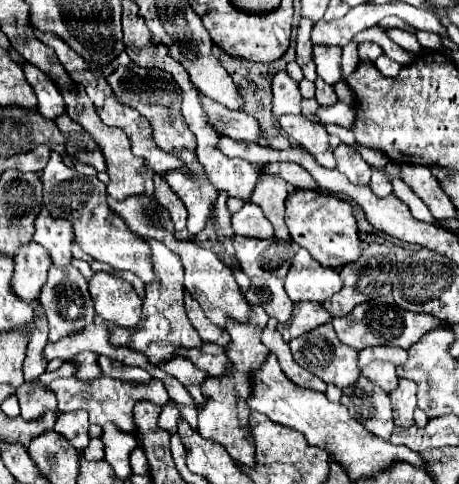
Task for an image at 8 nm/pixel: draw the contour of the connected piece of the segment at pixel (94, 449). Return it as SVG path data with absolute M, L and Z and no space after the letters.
M91 438L91 442L89 442L89 446L83 450L83 456L87 458L87 460L101 460L103 458L103 442L99 440L99 438Z

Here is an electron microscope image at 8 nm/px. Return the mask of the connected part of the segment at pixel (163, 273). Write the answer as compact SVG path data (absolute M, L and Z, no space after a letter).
M145 238L147 244L153 250L153 266L155 274L159 278L159 284L147 284L145 288L145 300L143 300L143 316L141 322L135 328L121 328L121 326L109 326L113 334L113 344L117 346L129 346L133 350L143 352L155 366L161 366L177 356L177 350L185 348L201 348L201 338L193 330L185 306L183 306L183 266L179 258L167 248L161 246L161 242Z

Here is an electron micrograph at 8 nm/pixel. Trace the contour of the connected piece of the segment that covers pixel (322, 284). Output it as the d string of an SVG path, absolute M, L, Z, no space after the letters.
M299 250L293 260L291 268L285 278L285 292L287 296L297 300L317 300L325 302L343 286L339 272L333 268L321 266L317 260L311 258L307 250Z

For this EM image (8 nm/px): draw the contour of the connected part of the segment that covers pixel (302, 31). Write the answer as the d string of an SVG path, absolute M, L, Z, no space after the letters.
M301 18L299 28L297 28L297 64L299 66L303 66L311 60L311 52L313 52L313 46L309 40L311 28L313 28L313 22L309 18Z

